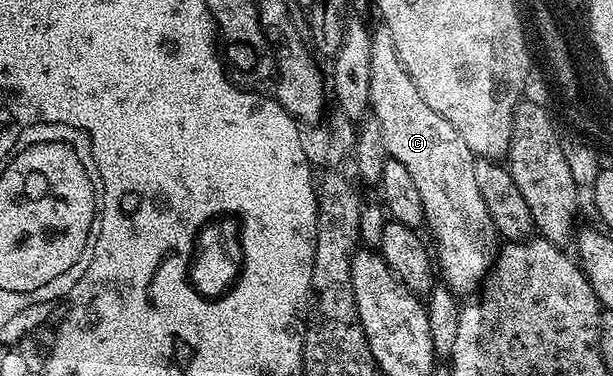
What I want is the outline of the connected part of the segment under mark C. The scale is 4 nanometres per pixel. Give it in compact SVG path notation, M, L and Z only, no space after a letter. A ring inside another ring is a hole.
M377 26L371 29L371 33L371 115L378 126L382 126L382 142L386 142L389 157L402 162L416 184L424 207L424 223L427 231L432 231L436 238L434 260L439 275L440 272L444 275L441 276L443 283L457 297L467 297L477 291L498 251L498 233L474 179L477 157L472 155L470 146L462 142L462 134L458 134L458 130L454 130L438 110L430 110L430 106L422 102L418 86L414 86L398 58L390 30Z

